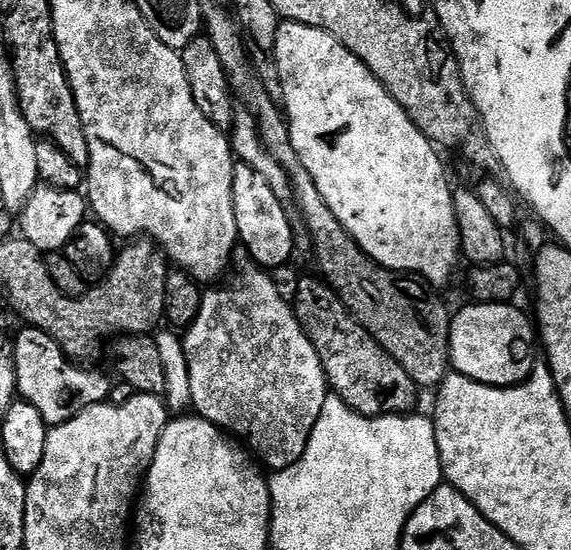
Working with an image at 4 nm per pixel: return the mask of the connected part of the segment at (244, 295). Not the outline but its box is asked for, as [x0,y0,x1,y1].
[184,266,330,472]

